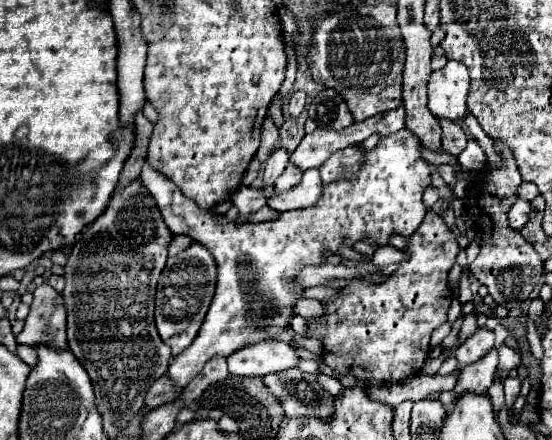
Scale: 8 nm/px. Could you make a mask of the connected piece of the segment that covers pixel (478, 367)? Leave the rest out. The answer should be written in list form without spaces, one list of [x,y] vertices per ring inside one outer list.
[[[492,348],[488,354],[484,354],[484,358],[480,358],[480,362],[474,362],[472,366],[464,366],[454,388],[456,396],[462,396],[464,392],[484,394],[494,380],[496,364],[498,364],[498,350]]]

